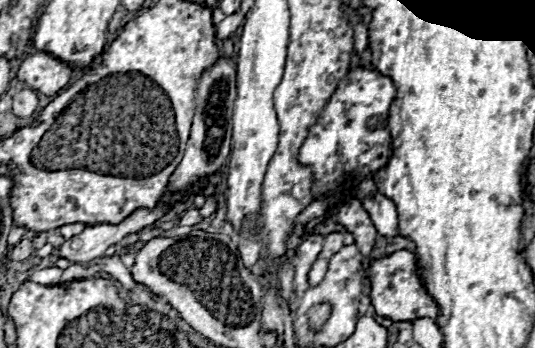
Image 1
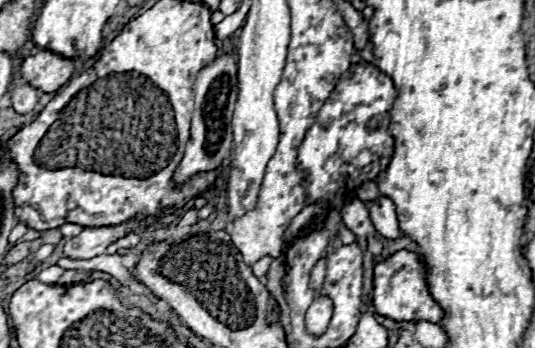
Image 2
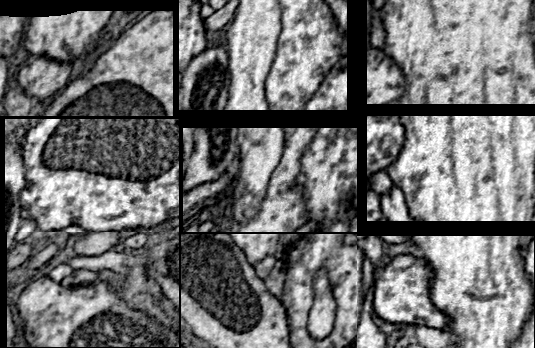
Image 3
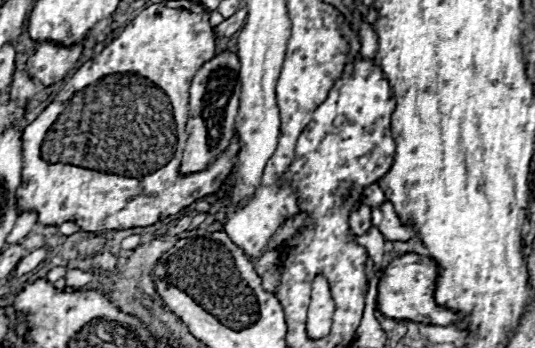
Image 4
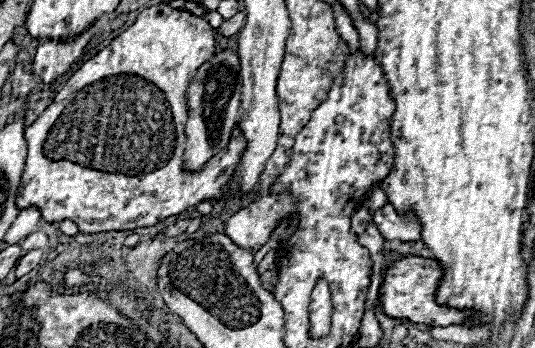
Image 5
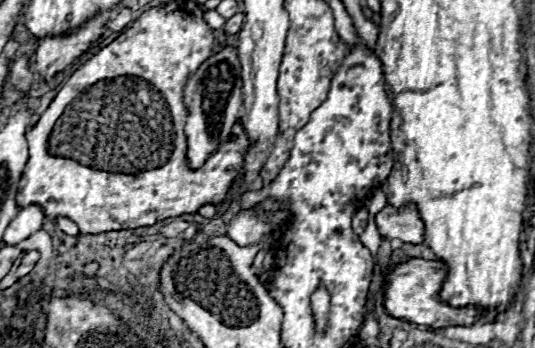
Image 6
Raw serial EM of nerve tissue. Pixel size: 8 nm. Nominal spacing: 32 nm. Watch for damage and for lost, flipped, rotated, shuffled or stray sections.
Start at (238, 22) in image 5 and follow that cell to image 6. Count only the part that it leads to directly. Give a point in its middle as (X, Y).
(234, 25)

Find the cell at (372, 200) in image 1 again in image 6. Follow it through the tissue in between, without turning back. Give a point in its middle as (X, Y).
(393, 223)

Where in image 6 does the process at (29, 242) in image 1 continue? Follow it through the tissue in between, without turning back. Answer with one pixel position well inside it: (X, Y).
(0, 266)

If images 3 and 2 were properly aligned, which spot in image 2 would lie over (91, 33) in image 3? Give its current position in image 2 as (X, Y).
(97, 23)

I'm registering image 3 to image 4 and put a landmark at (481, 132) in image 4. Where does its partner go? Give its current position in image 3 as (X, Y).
(491, 121)

